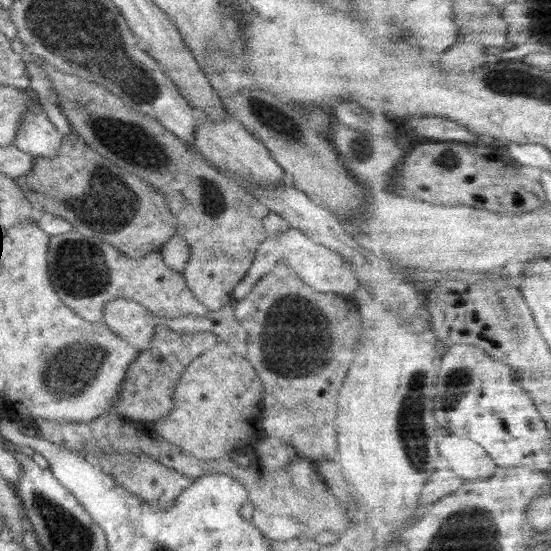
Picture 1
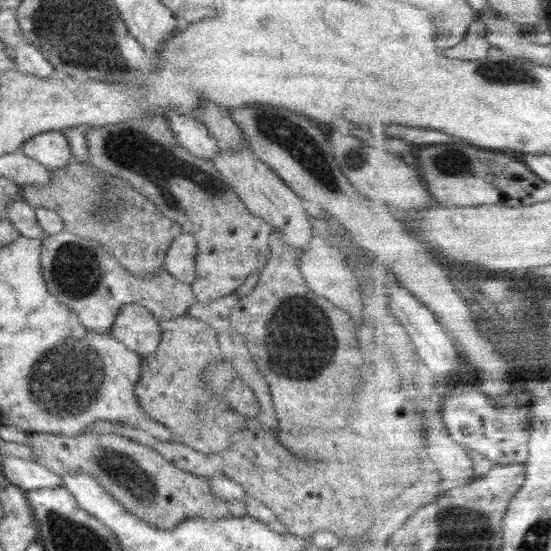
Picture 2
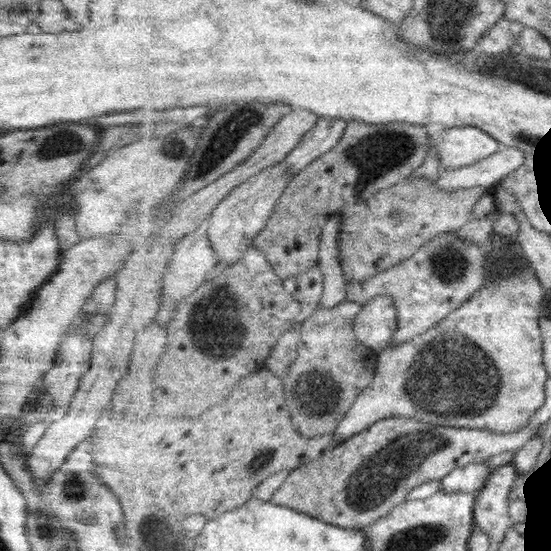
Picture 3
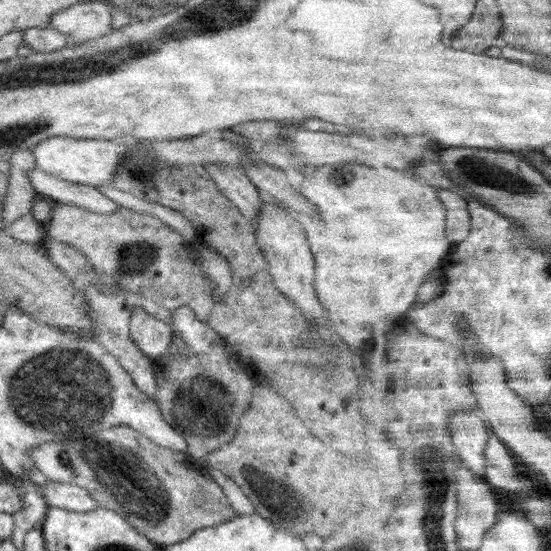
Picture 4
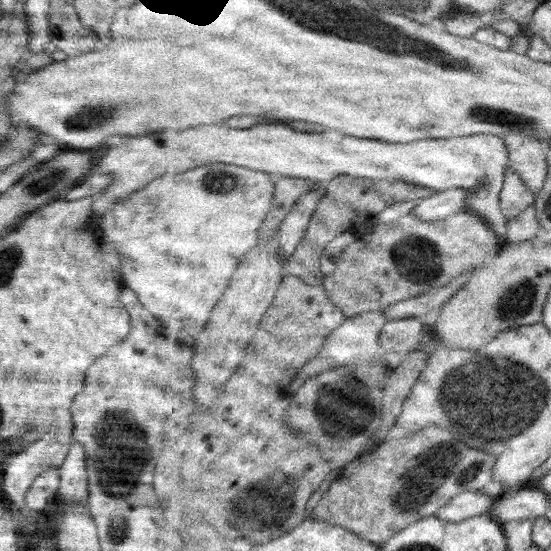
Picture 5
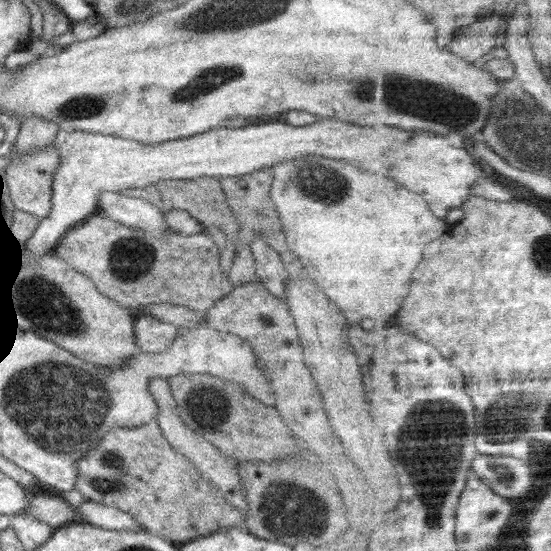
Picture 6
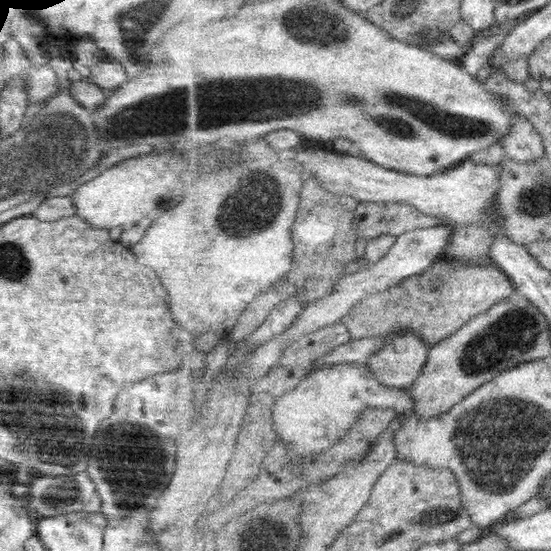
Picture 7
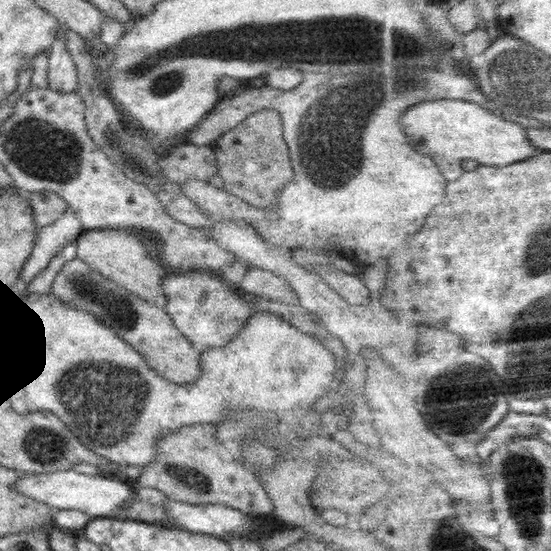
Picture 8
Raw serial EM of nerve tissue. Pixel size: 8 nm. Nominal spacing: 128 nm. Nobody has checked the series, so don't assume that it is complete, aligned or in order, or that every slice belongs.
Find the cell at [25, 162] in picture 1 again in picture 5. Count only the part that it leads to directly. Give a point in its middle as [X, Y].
[443, 203]

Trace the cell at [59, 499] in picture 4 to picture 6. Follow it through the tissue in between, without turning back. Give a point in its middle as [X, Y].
[93, 513]

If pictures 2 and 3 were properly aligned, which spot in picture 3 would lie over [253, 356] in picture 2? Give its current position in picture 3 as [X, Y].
[266, 341]

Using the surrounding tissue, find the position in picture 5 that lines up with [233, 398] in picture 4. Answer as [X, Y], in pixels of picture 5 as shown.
[317, 398]

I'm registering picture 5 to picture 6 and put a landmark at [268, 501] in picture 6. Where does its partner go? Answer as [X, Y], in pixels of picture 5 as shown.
[282, 501]

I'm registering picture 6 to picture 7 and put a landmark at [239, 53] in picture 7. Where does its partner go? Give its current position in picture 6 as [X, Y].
[332, 28]

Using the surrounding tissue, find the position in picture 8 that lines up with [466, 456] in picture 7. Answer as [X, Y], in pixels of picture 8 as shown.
[129, 409]

